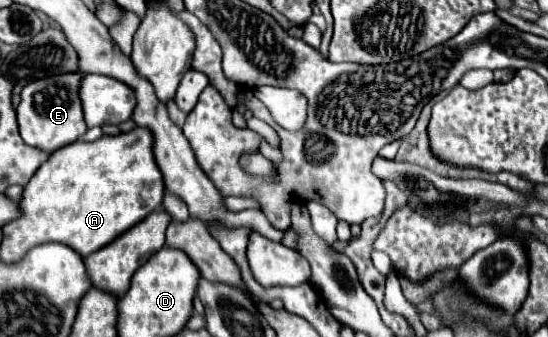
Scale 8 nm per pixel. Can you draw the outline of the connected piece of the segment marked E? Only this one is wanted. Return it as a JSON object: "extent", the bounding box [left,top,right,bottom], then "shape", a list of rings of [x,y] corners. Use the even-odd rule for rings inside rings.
{"extent":[18,75,86,153],"shape":[[[54,75],[50,79],[38,79],[22,89],[22,101],[18,105],[20,135],[26,145],[46,153],[78,141],[86,133],[82,119],[82,105],[78,103],[78,79],[82,75]]]}

